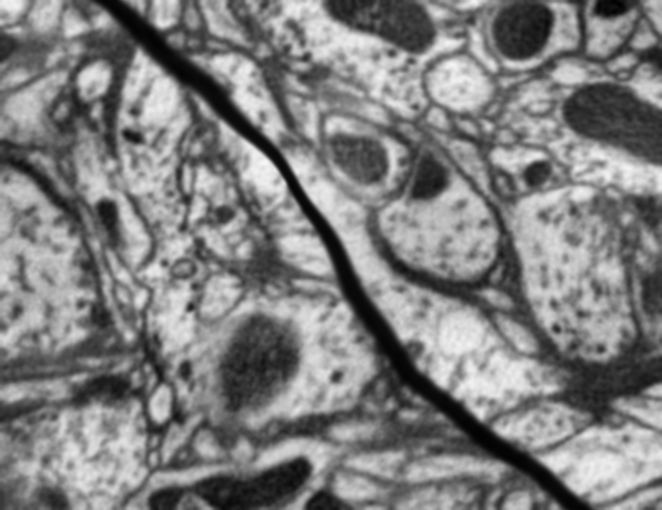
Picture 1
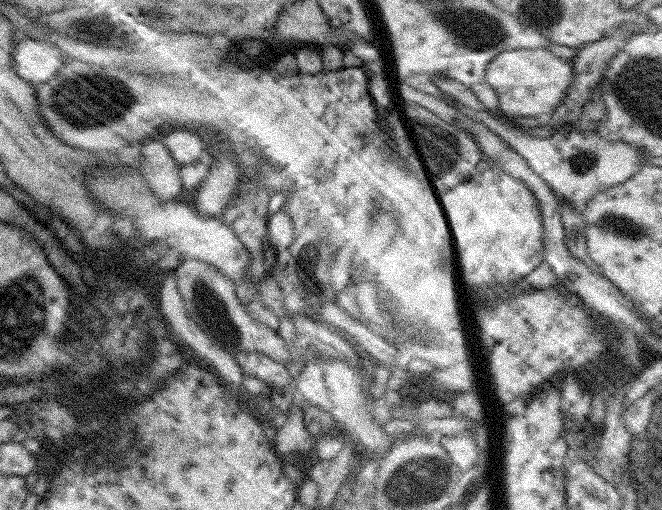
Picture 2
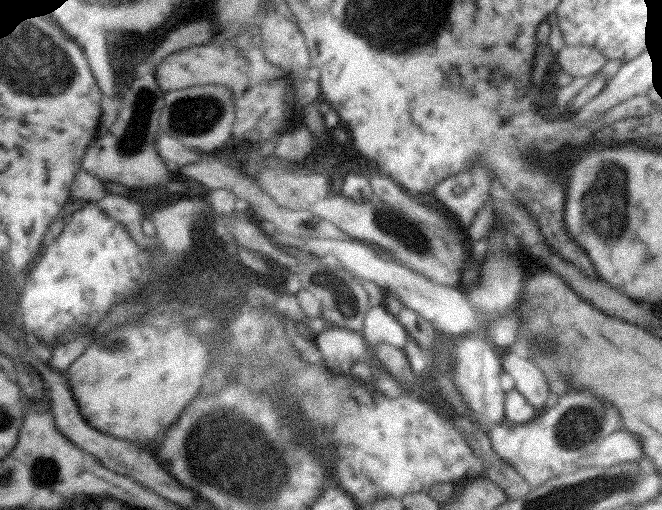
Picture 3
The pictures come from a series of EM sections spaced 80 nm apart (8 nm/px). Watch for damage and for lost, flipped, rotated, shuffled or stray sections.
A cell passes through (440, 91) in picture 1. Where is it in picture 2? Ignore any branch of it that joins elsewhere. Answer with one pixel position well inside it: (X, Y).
(531, 82)

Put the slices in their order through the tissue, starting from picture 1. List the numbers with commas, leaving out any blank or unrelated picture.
1, 2, 3

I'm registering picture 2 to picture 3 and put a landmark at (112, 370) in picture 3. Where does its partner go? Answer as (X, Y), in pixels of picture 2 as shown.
(505, 249)

